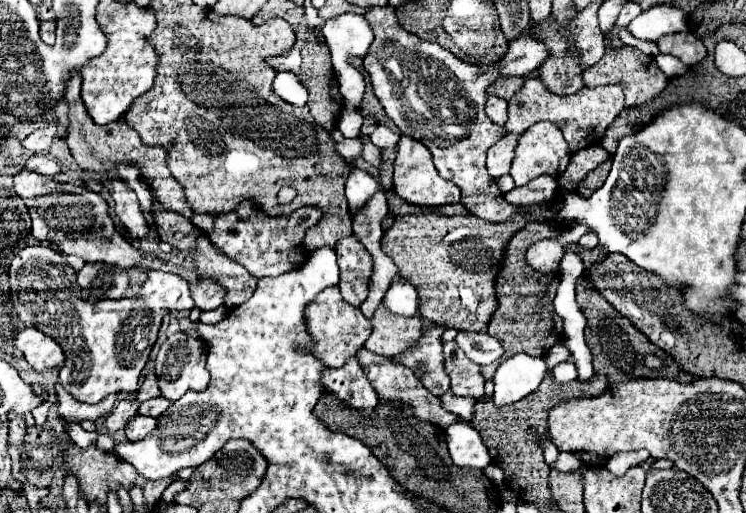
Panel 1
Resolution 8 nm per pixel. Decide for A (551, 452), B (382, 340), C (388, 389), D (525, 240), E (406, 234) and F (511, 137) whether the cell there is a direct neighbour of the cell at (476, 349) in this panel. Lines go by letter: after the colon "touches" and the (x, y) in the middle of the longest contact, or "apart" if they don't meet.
A: apart
B: apart
C: apart
D: touches (497, 340)
E: touches (472, 330)
F: apart

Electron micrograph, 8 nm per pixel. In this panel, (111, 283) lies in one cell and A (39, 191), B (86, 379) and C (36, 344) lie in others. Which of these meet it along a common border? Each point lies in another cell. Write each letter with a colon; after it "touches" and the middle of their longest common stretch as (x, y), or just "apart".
A: touches (107, 264)
B: touches (103, 299)
C: apart

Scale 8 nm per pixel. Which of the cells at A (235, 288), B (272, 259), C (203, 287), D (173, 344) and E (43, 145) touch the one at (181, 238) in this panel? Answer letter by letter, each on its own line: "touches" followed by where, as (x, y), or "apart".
A: touches (196, 242)
B: touches (197, 227)
C: apart
D: apart
E: apart

